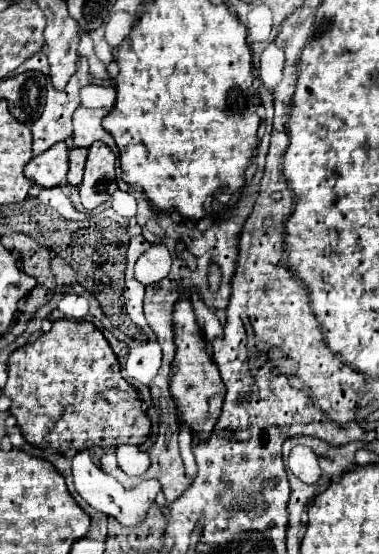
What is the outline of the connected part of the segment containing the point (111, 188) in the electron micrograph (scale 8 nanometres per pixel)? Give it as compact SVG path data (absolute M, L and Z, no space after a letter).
M94 141L94 145L90 145L88 149L84 179L78 191L86 209L96 209L116 191L114 153L102 141Z

